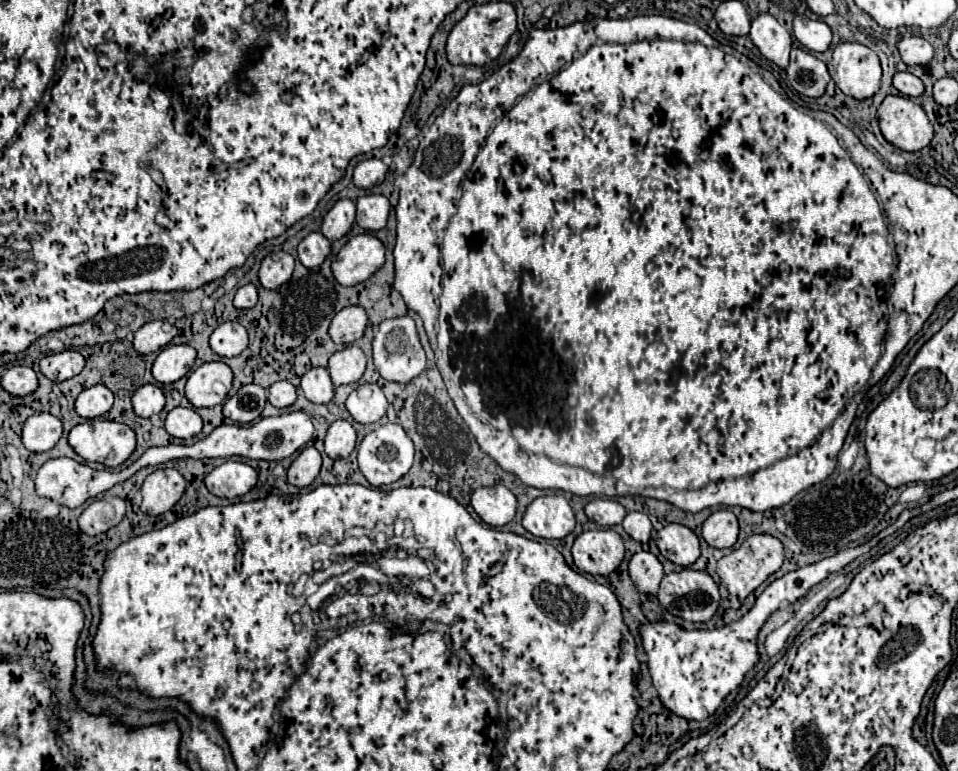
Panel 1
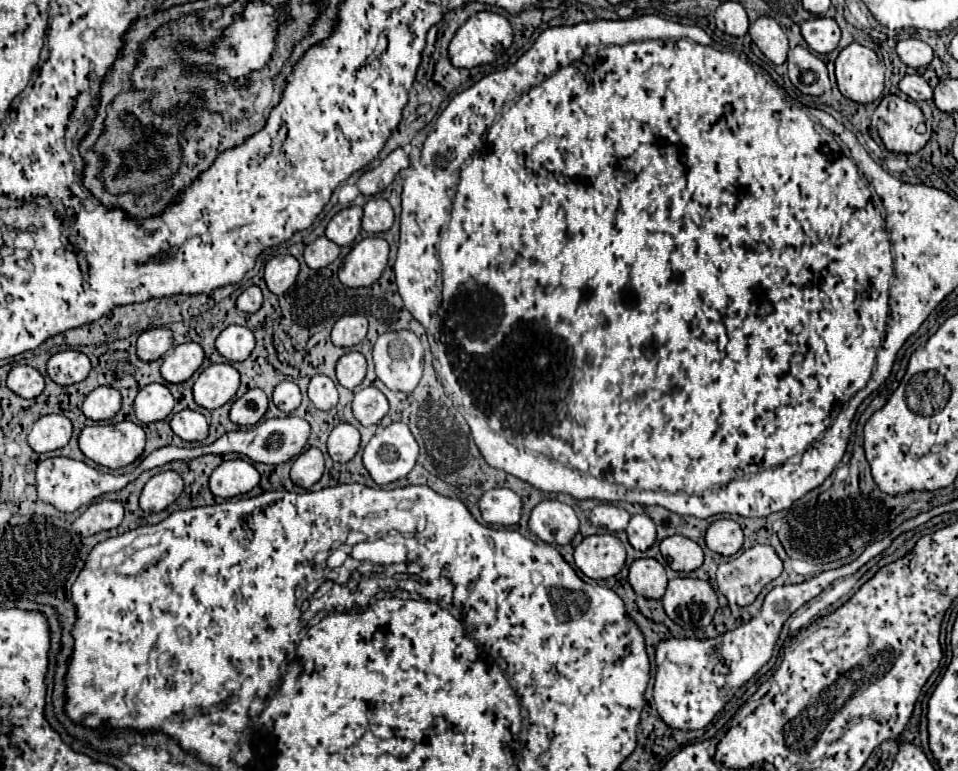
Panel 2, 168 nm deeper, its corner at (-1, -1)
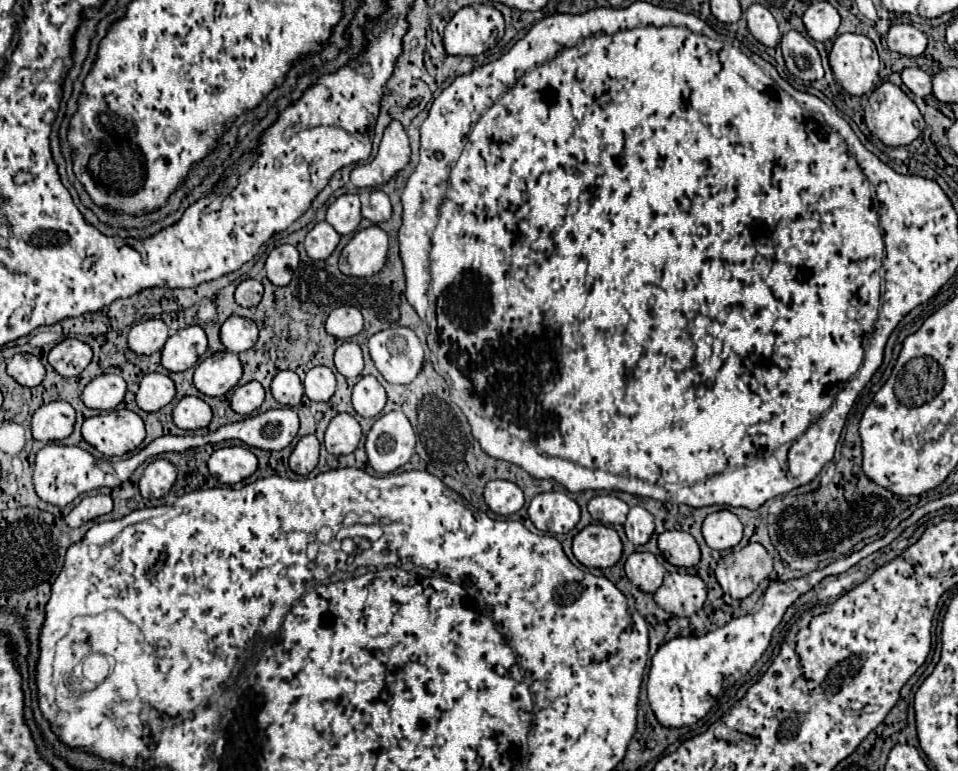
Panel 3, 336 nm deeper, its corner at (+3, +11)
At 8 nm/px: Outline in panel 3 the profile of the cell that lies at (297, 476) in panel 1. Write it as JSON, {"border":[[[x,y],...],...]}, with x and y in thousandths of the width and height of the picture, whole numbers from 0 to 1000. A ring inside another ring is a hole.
{"border":[[[316,565],[304,586],[302,607],[314,617],[323,615],[333,599],[333,571],[329,565]]]}

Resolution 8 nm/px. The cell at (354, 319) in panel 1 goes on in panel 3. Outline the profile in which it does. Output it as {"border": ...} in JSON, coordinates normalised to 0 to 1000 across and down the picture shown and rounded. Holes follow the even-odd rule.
{"border":[[[354,397],[341,412],[341,431],[356,441],[375,433],[377,425],[379,425],[379,410],[371,397]]]}

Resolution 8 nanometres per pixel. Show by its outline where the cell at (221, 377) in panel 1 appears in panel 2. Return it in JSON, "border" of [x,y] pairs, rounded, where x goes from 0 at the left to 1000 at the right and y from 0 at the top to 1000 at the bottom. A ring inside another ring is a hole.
{"border":[[[222,472],[214,477],[201,498],[204,521],[212,529],[231,529],[249,503],[249,482],[241,472]]]}

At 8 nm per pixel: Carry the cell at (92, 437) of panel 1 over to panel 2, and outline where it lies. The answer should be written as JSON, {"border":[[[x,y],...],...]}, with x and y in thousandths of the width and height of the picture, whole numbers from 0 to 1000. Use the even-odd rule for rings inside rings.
{"border":[[[99,550],[87,555],[82,565],[85,586],[112,607],[128,607],[141,599],[151,581],[151,560],[145,550]]]}

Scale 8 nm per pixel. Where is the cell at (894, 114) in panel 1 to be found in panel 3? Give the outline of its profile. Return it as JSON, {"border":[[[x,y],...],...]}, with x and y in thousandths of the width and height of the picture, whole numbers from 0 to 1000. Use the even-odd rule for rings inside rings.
{"border":[[[922,106],[920,112],[915,112],[905,132],[905,143],[903,143],[903,158],[909,169],[909,174],[913,174],[924,189],[945,189],[949,184],[953,184],[966,166],[966,156],[959,145],[959,140],[955,137],[955,132],[934,109],[930,106]]]}

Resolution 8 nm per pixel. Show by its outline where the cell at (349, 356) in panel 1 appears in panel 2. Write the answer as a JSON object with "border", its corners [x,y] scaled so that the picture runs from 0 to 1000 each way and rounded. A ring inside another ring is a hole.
{"border":[[[362,457],[352,470],[352,493],[358,503],[373,503],[381,490],[383,470],[377,457]]]}

